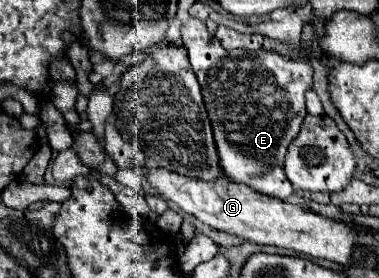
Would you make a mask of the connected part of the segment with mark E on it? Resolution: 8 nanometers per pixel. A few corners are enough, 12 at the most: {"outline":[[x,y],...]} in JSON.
{"outline":[[181,25],[221,167],[287,199],[313,69]]}

